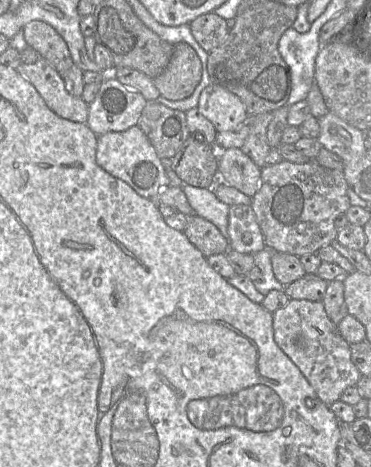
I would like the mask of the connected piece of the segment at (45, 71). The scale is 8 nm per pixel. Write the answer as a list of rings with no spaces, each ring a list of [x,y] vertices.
[[[40,58],[35,63],[21,63],[16,68],[38,91],[46,105],[58,116],[73,122],[86,123],[88,119],[88,107],[81,96],[73,96],[65,88],[65,82],[56,69],[45,59]]]

